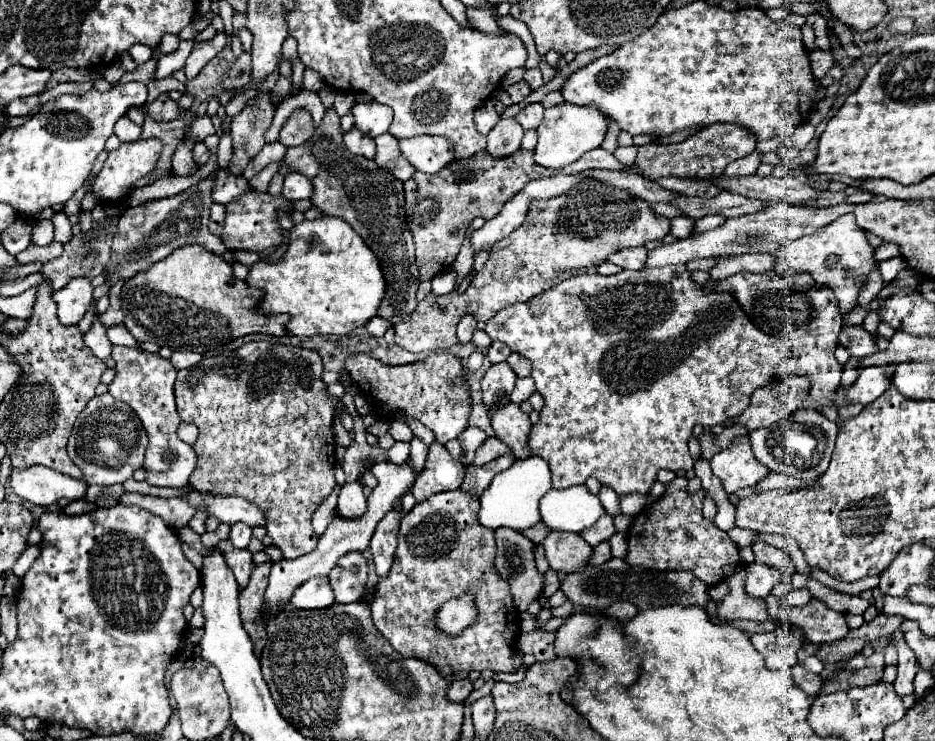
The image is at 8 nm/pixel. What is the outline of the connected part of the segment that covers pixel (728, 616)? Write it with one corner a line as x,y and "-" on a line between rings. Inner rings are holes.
740,568
736,574
728,578
730,594
718,604
716,616
724,620
752,620
752,622
766,622
770,620
766,612
764,600
754,600
744,592
744,570

